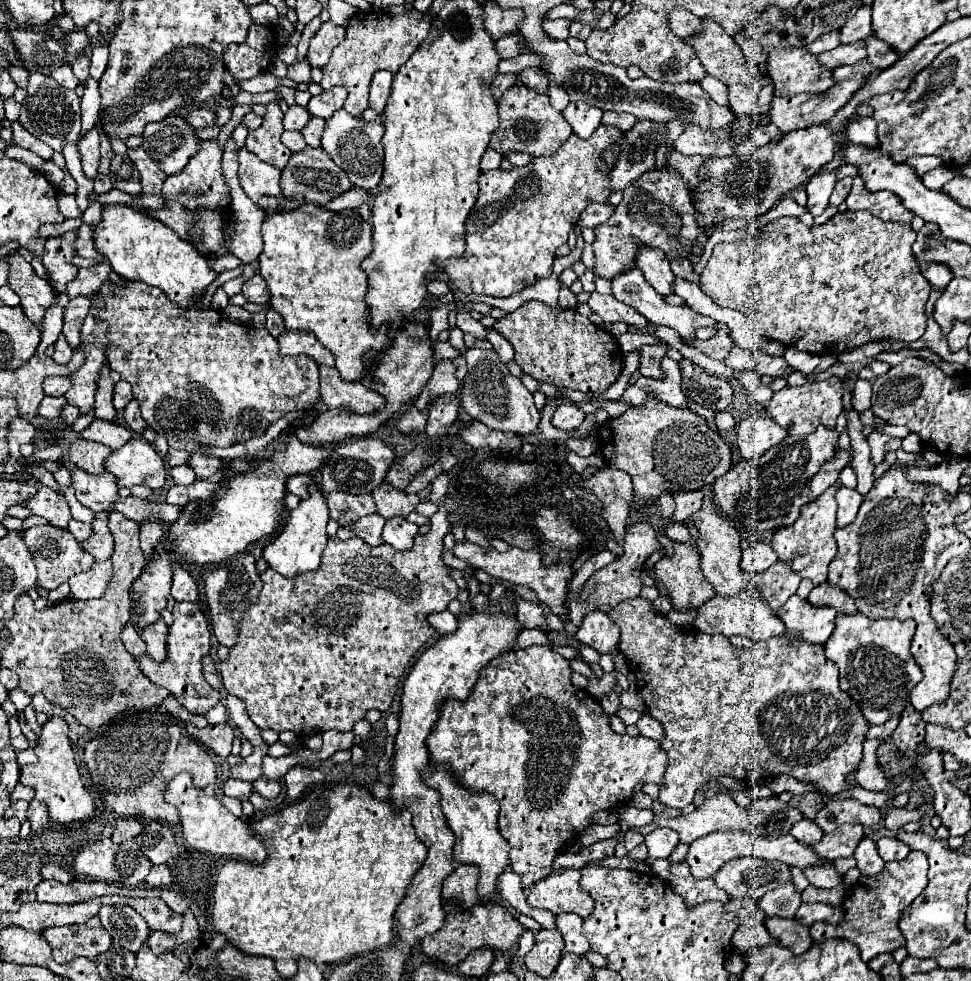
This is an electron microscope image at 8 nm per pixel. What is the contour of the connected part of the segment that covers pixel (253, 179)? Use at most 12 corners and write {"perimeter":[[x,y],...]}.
{"perimeter":[[239,149],[239,179],[255,203],[281,195],[281,171]]}

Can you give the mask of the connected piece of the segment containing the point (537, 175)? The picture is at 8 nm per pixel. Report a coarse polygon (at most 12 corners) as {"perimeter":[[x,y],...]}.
{"perimeter":[[623,131],[573,133],[557,153],[483,171],[463,293],[509,297],[549,277],[589,203],[597,155]]}

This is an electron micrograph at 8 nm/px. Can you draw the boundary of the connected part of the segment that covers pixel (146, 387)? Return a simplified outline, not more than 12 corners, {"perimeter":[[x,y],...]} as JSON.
{"perimeter":[[105,281],[107,361],[173,449],[319,401],[319,365],[201,301]]}

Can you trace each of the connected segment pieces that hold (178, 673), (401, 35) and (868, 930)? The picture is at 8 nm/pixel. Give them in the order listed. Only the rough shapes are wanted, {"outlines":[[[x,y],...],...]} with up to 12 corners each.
{"outlines":[[[175,603],[167,657],[141,655],[139,671],[189,711],[221,695],[201,673],[211,649],[195,603]],[[355,13],[323,67],[343,109],[369,107],[371,77],[399,71],[431,29],[431,13]],[[911,851],[847,889],[843,923],[813,941],[849,939],[865,963],[905,945],[899,915],[927,885]]]}

